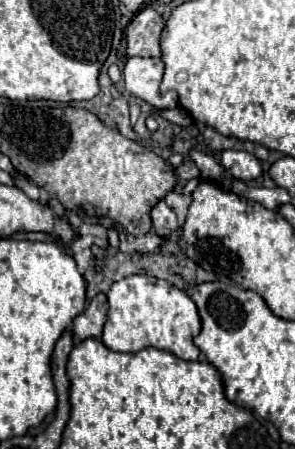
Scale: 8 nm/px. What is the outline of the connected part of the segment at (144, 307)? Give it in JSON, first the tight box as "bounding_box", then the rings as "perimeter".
{"bounding_box":[100,276,200,360],"perimeter":[[[128,276],[112,284],[108,292],[108,320],[100,338],[108,350],[138,352],[152,346],[182,360],[198,360],[200,350],[192,342],[198,332],[200,316],[184,290],[150,276]]]}

